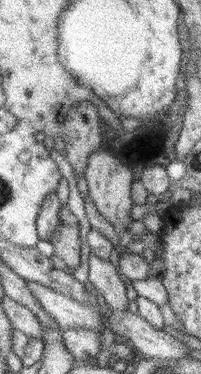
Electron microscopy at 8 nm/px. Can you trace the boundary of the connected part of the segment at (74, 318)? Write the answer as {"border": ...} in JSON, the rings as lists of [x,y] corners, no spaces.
{"border":[[[28,281],[26,283],[27,288],[33,293],[33,296],[38,300],[38,303],[47,311],[57,322],[58,326],[62,331],[68,328],[88,328],[97,331],[100,334],[100,350],[102,348],[101,335],[103,332],[103,323],[101,322],[100,315],[95,312],[92,308],[77,302],[74,298],[70,296],[65,296],[64,294],[59,294],[55,292],[52,288],[39,284],[38,282]]]}

